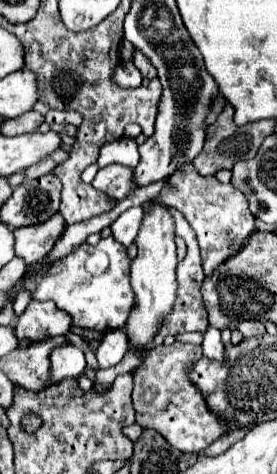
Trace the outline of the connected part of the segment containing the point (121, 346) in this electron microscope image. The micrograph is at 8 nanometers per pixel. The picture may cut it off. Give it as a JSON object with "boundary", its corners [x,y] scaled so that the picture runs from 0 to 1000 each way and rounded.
{"boundary":[[[408,696],[408,700],[379,700],[365,730],[350,738],[350,759],[357,759],[357,776],[401,776],[415,768],[437,764],[444,747],[458,743],[458,709],[451,696]]]}

